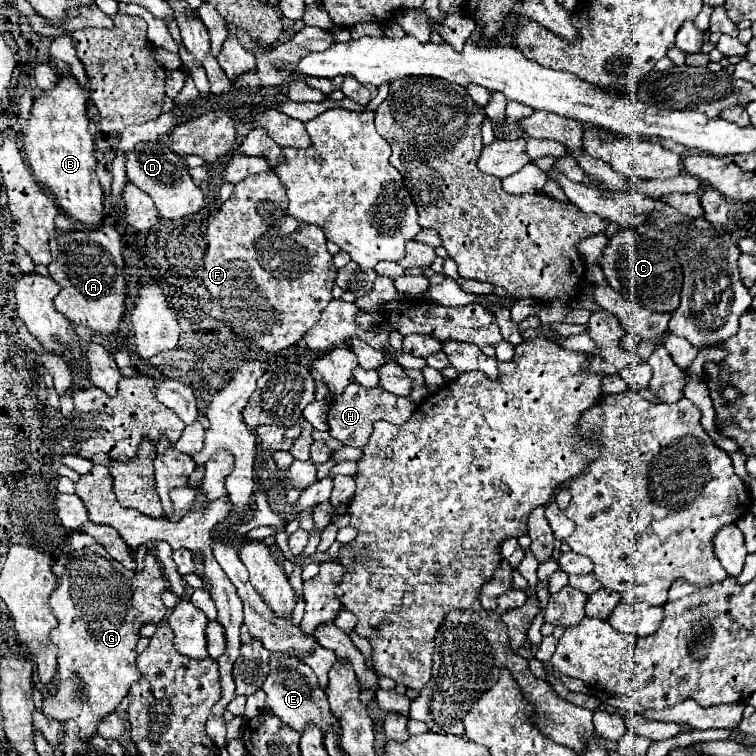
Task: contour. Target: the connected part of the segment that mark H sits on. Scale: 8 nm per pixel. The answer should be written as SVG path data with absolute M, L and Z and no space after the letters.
M350 383L340 397L336 397L330 403L328 411L328 433L342 441L344 445L362 449L368 443L368 437L372 435L372 425L376 421L388 421L394 425L404 425L412 417L416 409L416 403L410 401L410 397L394 397L382 387L364 387L360 383Z

